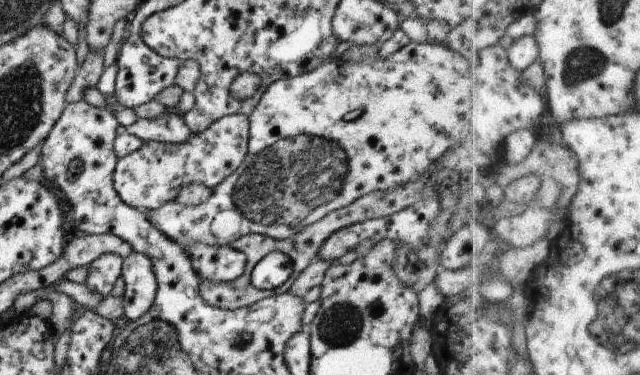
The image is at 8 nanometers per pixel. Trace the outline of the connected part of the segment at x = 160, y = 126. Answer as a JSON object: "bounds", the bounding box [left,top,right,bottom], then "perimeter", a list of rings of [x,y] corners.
{"bounds":[126,110,192,144],"perimeter":[[[168,110],[163,116],[155,119],[139,117],[126,128],[126,132],[137,136],[143,142],[159,141],[169,144],[187,142],[192,134],[178,110]]]}

